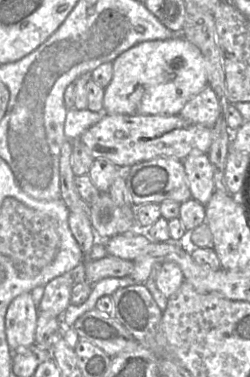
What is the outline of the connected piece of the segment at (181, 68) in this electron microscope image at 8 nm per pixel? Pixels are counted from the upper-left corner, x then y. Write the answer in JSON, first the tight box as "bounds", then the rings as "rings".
{"bounds":[103,33,207,116],"rings":[[[182,33],[167,40],[141,42],[119,55],[112,62],[112,68],[112,80],[104,88],[103,113],[106,114],[177,116],[186,103],[207,86],[203,56]]]}

